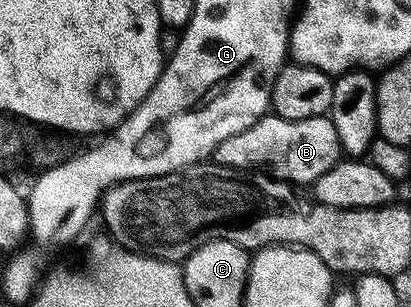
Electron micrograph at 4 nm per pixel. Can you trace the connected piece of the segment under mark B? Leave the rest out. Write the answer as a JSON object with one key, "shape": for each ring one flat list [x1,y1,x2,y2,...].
{"shape":[[266,115,258,120,262,121,256,122,251,129,243,128,232,139,220,143,213,160,233,169,269,171,279,181,289,181,299,187,313,186,343,160,340,135,329,116,307,121,285,121,277,115]]}

